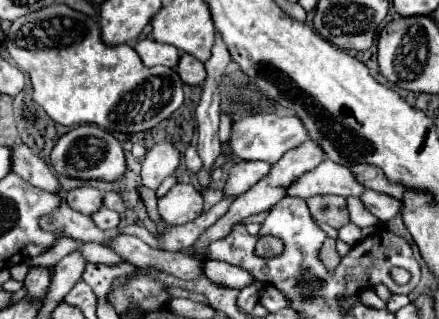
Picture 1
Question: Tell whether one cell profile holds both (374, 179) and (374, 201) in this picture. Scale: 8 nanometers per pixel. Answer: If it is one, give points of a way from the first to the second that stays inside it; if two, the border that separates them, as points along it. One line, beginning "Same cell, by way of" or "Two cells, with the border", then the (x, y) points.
Two cells, with the border (365, 189), (381, 192), (382, 194), (392, 196), (392, 198), (401, 199)

